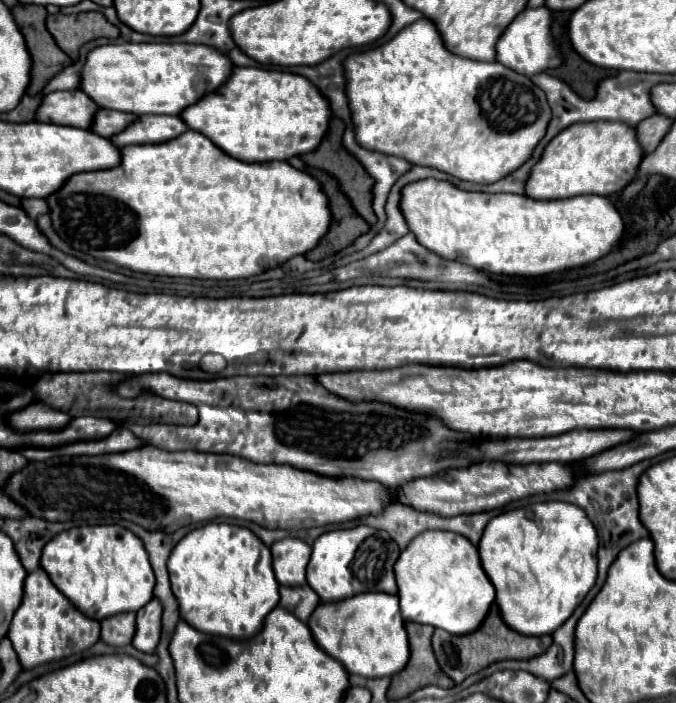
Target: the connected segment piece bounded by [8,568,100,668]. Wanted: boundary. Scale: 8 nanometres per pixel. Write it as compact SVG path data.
M40 568L26 576L22 604L14 612L8 638L20 658L22 668L34 668L94 646L100 640L100 624L76 610L72 602L68 602L68 598L64 598L64 594L56 590L48 574Z

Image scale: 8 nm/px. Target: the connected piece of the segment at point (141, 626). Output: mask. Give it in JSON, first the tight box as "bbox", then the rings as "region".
{"bbox":[132,598,162,654],"region":[[[152,598],[146,606],[136,612],[136,634],[132,638],[132,646],[140,652],[152,654],[160,640],[160,618],[162,604],[158,598]]]}

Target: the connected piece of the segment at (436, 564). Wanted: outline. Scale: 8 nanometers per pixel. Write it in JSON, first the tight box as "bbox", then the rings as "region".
{"bbox":[394,530,494,634],"region":[[[428,530],[410,540],[394,564],[400,614],[406,622],[428,624],[450,634],[474,632],[494,602],[494,586],[480,566],[478,550],[460,534]]]}

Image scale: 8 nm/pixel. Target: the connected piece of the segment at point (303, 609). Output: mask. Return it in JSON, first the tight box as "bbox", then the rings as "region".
{"bbox":[280,584,320,622],"region":[[[308,584],[280,586],[280,606],[302,622],[308,622],[310,614],[318,604],[320,604],[320,598],[314,594],[314,590]]]}

